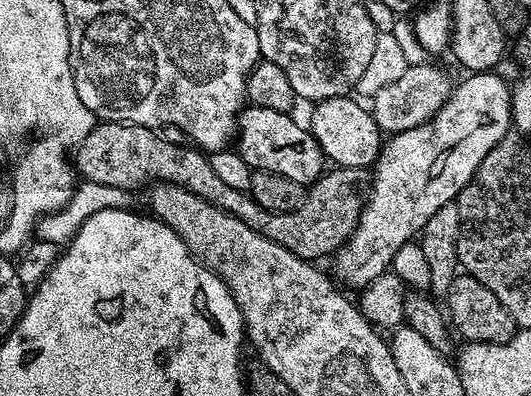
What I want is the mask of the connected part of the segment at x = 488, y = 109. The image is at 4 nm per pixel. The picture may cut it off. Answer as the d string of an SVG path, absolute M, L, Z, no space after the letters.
M492 71L469 74L459 84L455 84L454 93L441 107L441 111L426 124L406 132L393 134L380 148L380 157L372 171L372 186L368 198L364 200L364 209L352 236L335 252L336 275L345 288L363 289L379 275L385 274L396 259L396 254L415 240L424 227L442 209L442 205L455 201L460 190L474 177L478 165L510 133L512 121L512 87L502 76Z

